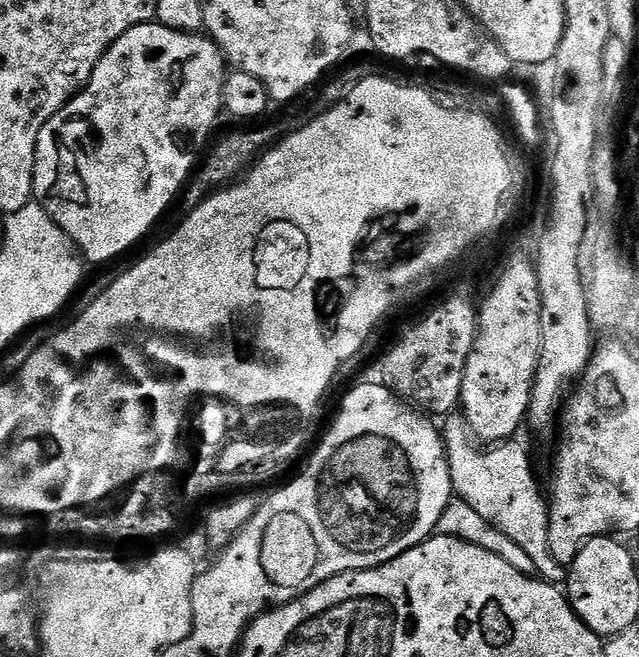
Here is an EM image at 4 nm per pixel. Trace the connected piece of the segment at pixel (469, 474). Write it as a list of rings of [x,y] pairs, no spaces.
[[[448,418],[443,421],[442,435],[444,449],[448,451],[448,465],[452,475],[452,491],[466,502],[490,526],[502,530],[506,538],[518,542],[530,558],[534,558],[537,573],[549,582],[565,579],[565,565],[559,564],[552,556],[550,538],[550,504],[540,497],[540,484],[536,481],[536,472],[532,469],[532,456],[520,438],[503,441],[495,446],[481,447],[474,439],[472,429],[463,418]]]

